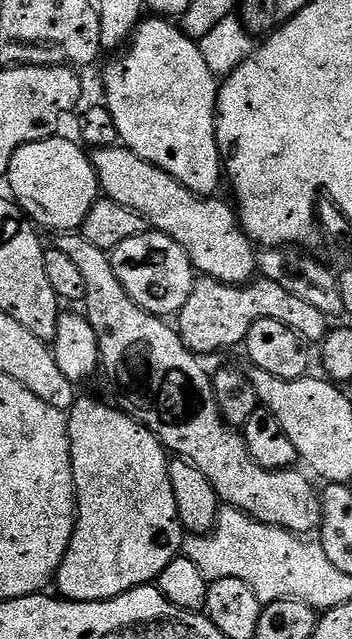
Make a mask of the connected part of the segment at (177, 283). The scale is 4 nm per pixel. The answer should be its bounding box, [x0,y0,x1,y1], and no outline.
[110,231,197,319]

